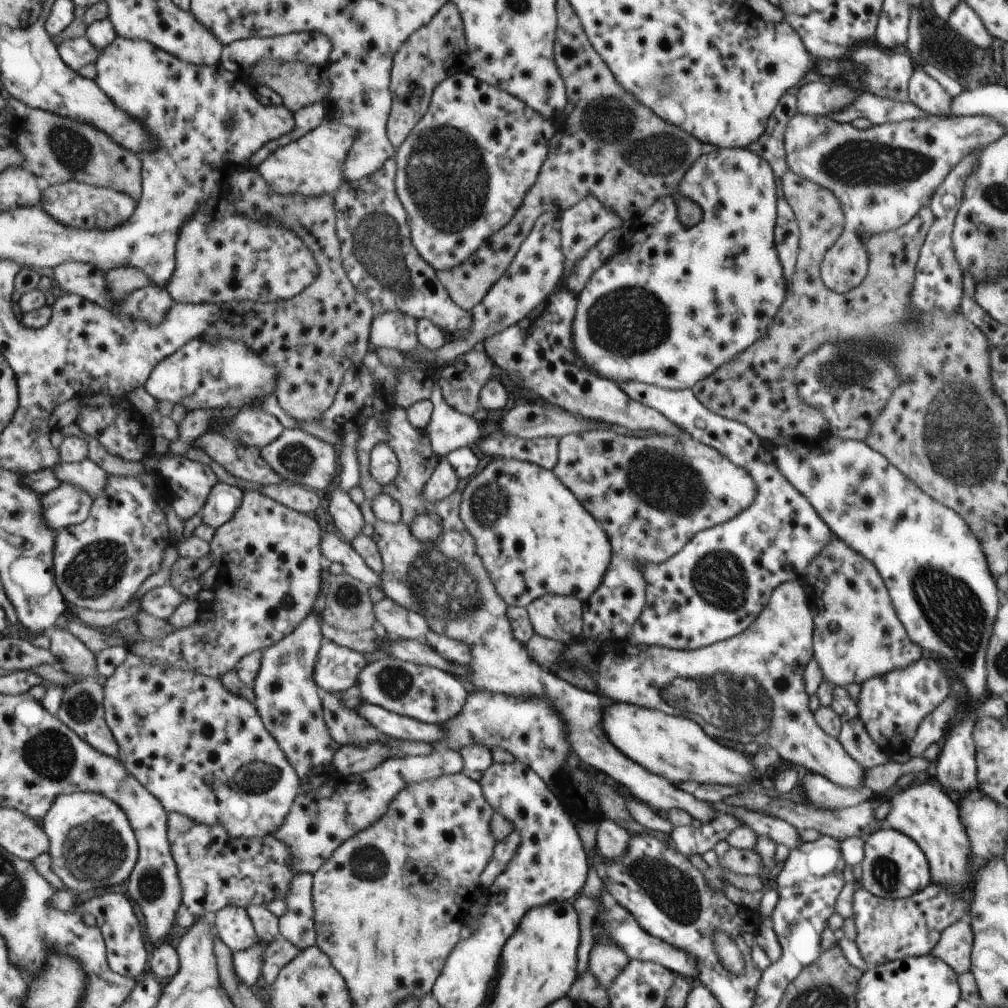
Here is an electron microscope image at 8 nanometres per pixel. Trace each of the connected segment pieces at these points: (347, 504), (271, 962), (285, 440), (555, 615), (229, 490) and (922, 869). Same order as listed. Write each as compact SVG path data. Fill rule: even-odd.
M338 487L331 494L329 506L335 525L344 534L345 540L354 542L360 536L363 525L360 504L352 500L349 492Z
M283 936L270 945L264 956L264 976L268 980L268 988L271 989L280 980L282 970L290 966L302 951L303 949Z
M287 428L282 437L264 448L264 458L288 483L306 485L322 493L326 493L326 488L332 486L341 470L341 455L338 456L334 445L304 429Z
M546 594L527 606L535 634L572 643L583 633L581 601L575 596Z
M220 481L212 491L203 510L203 522L219 529L236 518L238 510L244 506L246 491L237 486Z
M884 827L864 840L863 874L859 886L867 888L878 898L898 900L914 897L931 884L930 860L915 839L895 828Z

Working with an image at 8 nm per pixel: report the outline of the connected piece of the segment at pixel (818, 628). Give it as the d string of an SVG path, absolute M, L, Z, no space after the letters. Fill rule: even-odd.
M834 536L804 576L806 596L816 606L810 608L814 614L814 660L824 680L836 687L861 685L892 670L914 665L922 658L923 647L912 642L900 622L883 576L874 563L858 552Z

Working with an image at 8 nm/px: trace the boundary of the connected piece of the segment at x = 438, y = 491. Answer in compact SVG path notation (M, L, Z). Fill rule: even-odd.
M442 458L440 464L436 466L434 474L424 485L423 497L428 502L440 502L461 486L462 481L454 472L454 468L450 466L450 462Z

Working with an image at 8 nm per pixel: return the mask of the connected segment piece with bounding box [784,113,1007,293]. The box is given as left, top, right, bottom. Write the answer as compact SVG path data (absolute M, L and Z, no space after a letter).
M797 113L788 123L784 142L786 162L794 174L800 178L812 180L826 190L832 190L840 202L844 202L844 214L848 214L848 222L844 224L844 232L840 233L840 242L828 250L828 258L824 258L824 282L828 289L836 293L845 293L863 284L871 264L871 254L868 251L867 238L870 234L884 233L898 226L907 225L916 217L922 206L929 206L928 200L968 154L977 154L981 149L998 146L1007 131L996 118L988 114L978 116L927 116L922 119L885 122L873 125L867 129L856 129L850 123L836 122L826 116L814 116Z

